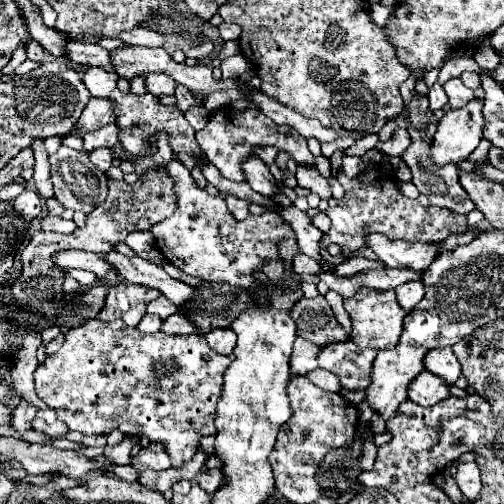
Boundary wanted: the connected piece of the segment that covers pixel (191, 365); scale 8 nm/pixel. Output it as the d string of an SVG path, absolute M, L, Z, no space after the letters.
M93 318L79 328L67 332L63 346L47 356L35 370L37 396L51 406L69 430L81 434L103 434L121 430L123 434L145 434L153 442L163 442L173 468L189 462L203 436L215 434L215 406L221 396L223 372L231 358L213 352L203 334L167 336L163 332L141 334L137 328L125 326L123 320L101 322Z

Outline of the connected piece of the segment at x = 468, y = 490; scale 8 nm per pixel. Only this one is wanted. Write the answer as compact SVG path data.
M475 462L457 464L455 482L457 482L459 490L461 490L469 500L475 500L475 496L479 496L479 490L481 490L481 478L479 478L479 468L477 468L477 464L475 464Z

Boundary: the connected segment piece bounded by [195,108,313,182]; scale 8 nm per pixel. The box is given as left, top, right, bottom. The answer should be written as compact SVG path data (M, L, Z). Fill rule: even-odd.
M249 108L245 112L215 112L211 114L207 126L203 130L199 130L195 134L199 148L203 150L203 154L217 166L217 170L233 180L233 182L243 182L243 170L241 170L241 162L243 158L251 156L255 152L255 146L277 146L279 150L285 150L291 154L291 160L295 164L309 164L313 166L313 154L307 148L307 140L297 134L293 128L287 126L279 126L275 122L271 122L267 116L263 116L257 108Z

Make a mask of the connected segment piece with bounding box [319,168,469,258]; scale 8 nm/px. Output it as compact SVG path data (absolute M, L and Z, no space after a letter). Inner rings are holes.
M339 168L339 182L345 184L345 196L341 200L329 198L327 216L331 218L331 230L321 238L319 246L327 248L331 244L341 246L341 256L352 258L365 245L365 238L373 232L387 236L389 240L407 240L407 242L443 242L449 234L467 232L467 216L455 214L447 208L431 206L425 208L417 200L404 196L393 176L374 179L371 184L361 184L357 178L347 180Z

